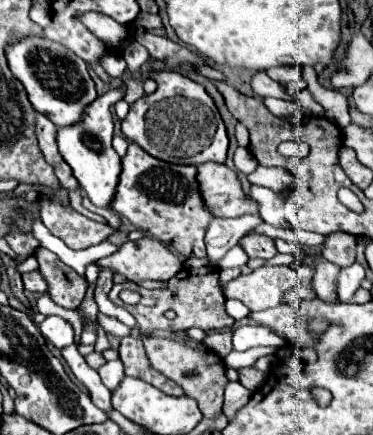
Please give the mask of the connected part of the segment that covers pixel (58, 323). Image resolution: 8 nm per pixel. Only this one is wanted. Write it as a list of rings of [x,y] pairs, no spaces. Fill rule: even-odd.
[[[48,316],[42,324],[40,324],[40,332],[44,334],[44,338],[48,342],[52,342],[56,348],[66,348],[70,344],[74,344],[74,328],[58,316]]]

